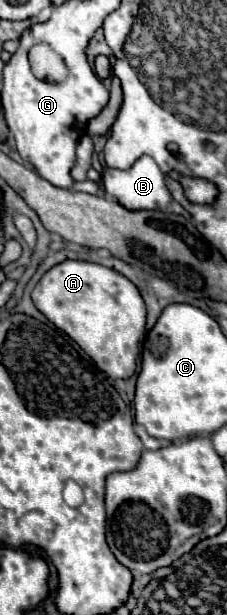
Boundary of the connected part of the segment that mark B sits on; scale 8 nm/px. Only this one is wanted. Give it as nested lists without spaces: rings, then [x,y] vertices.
[[[141,156],[131,168],[127,170],[103,170],[103,186],[105,192],[111,194],[123,208],[127,210],[165,210],[169,202],[173,200],[167,186],[165,186],[165,174],[163,170],[151,160],[151,156]]]

